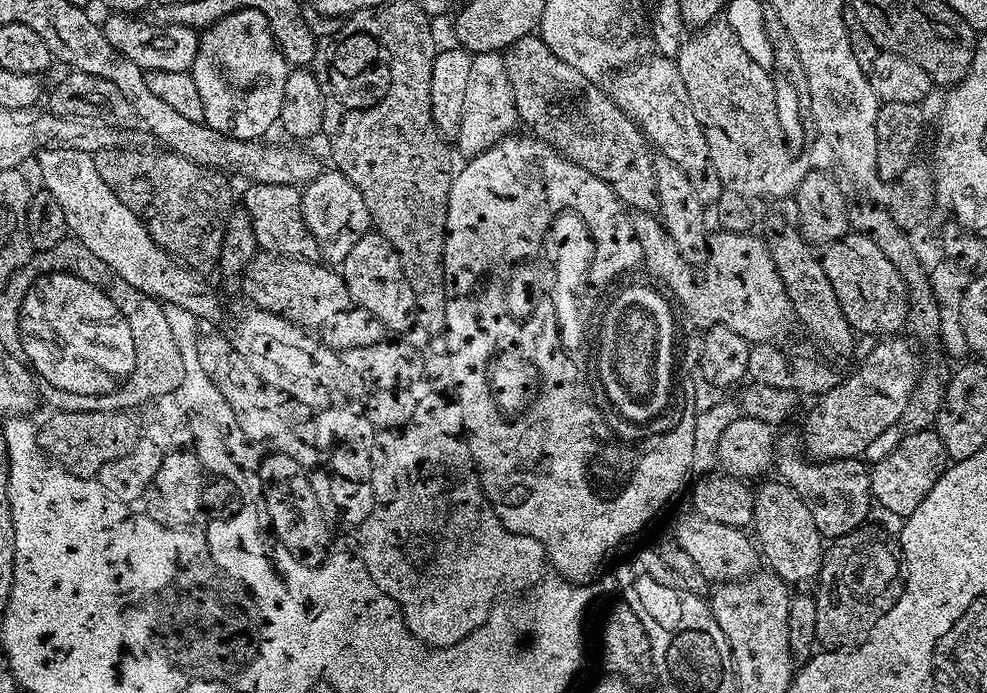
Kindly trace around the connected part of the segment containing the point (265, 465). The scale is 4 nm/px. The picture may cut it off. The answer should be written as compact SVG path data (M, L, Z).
M272 450L260 457L260 476L264 483L265 508L269 514L272 535L290 554L301 558L325 555L328 544L328 524L322 506L310 486L308 472L286 454Z

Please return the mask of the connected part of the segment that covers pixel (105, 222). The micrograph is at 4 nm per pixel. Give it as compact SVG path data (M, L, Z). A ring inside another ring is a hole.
M47 147L39 153L39 158L43 187L58 198L58 206L62 206L62 214L68 223L67 231L86 246L89 255L98 258L109 271L140 292L169 293L176 270L172 256L152 240L144 221L118 199L106 182L102 182L93 153Z

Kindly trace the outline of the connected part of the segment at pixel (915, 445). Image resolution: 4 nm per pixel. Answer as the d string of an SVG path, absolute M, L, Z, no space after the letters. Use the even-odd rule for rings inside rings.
M934 430L927 432L910 432L901 435L901 440L870 468L872 478L872 498L892 516L907 518L918 510L918 506L934 490L934 482L942 478L944 469L950 463L946 446L942 446L942 438Z

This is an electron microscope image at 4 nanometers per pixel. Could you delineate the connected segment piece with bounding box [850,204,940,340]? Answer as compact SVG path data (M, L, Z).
M864 204L860 209L853 211L850 216L850 224L855 231L863 232L865 236L870 237L874 242L878 242L880 249L894 262L896 269L902 274L904 283L908 286L908 318L906 321L907 331L912 331L913 337L921 336L922 339L928 340L937 335L940 331L940 314L938 302L932 289L932 278L929 269L924 268L920 261L920 256L916 253L916 248L912 245L912 240L907 231L900 228L894 218L891 216L889 209L875 208L872 204Z

